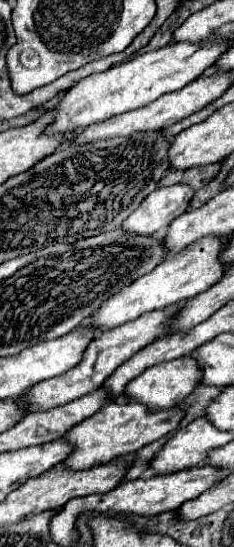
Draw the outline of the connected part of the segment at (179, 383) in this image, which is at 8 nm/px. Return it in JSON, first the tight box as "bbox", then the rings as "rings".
{"bbox":[125,356,201,410],"rings":[[[183,356],[147,368],[143,374],[139,374],[135,380],[127,384],[125,394],[135,402],[147,404],[151,410],[163,410],[183,402],[183,398],[187,398],[199,386],[199,382],[201,382],[201,370],[197,370],[197,362],[193,362],[191,356]]]}

